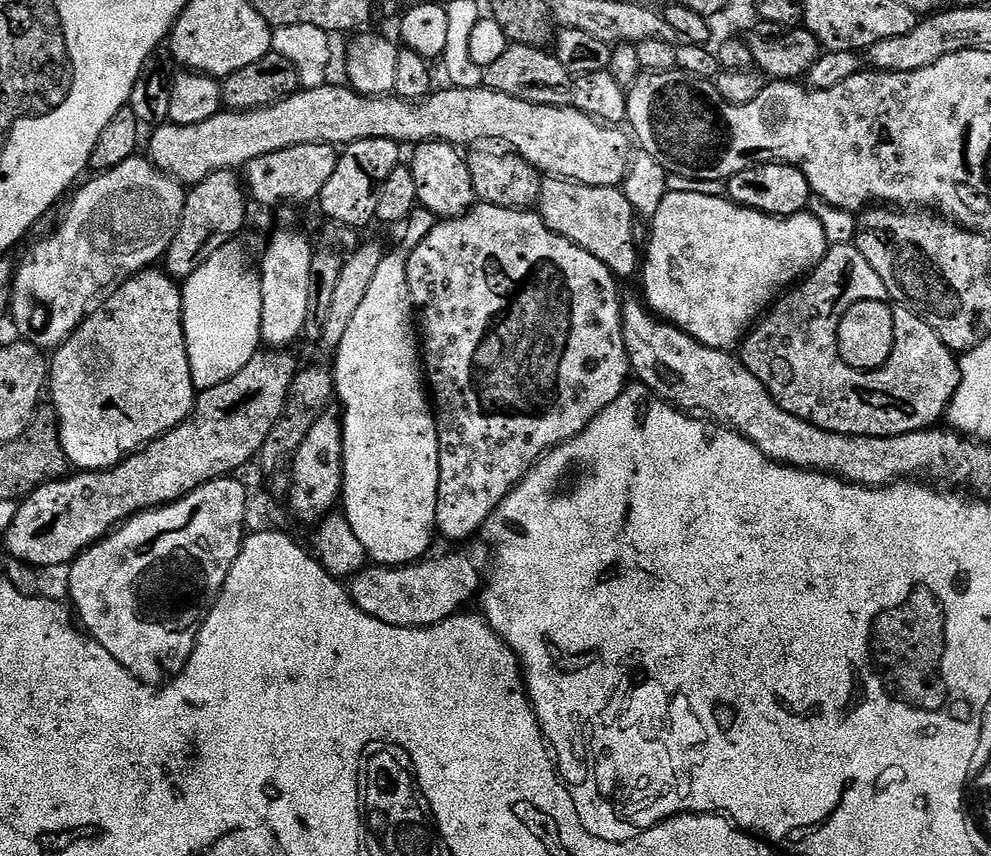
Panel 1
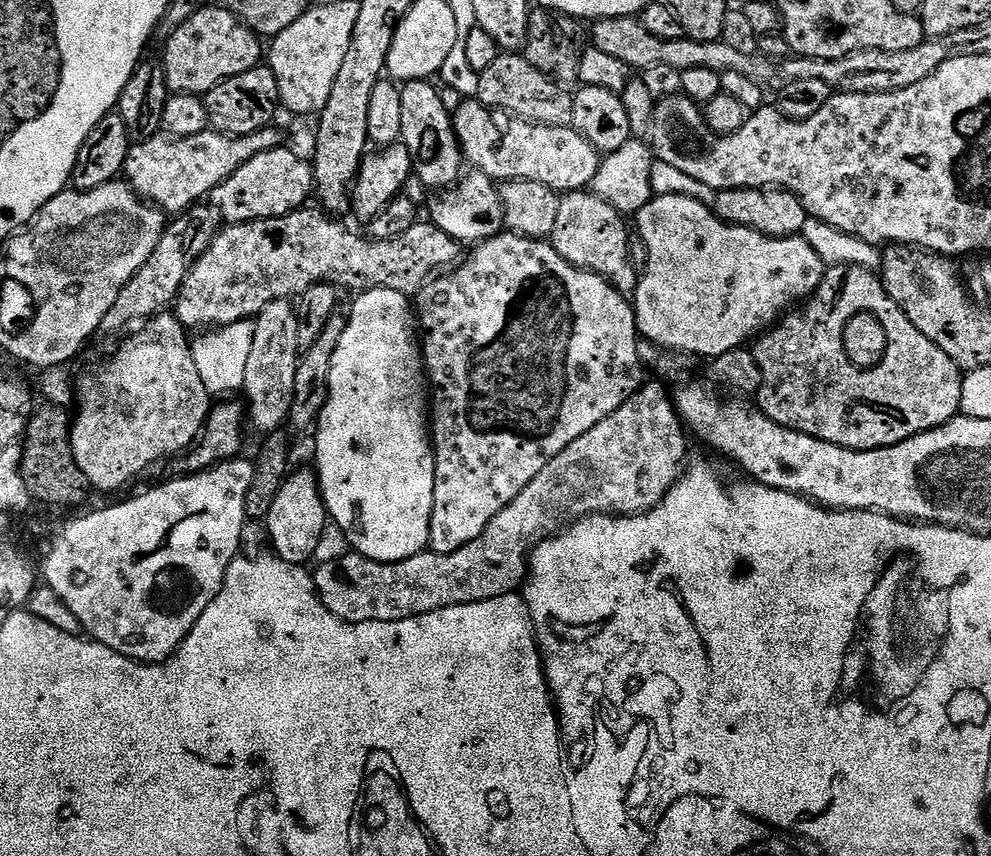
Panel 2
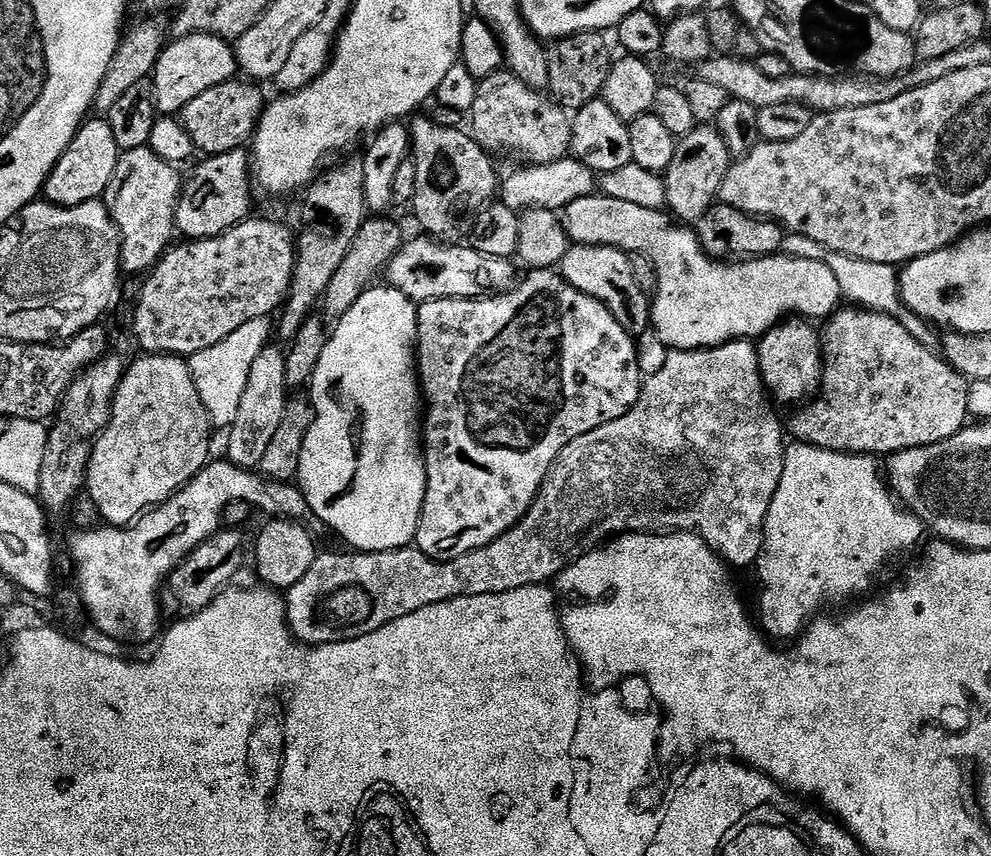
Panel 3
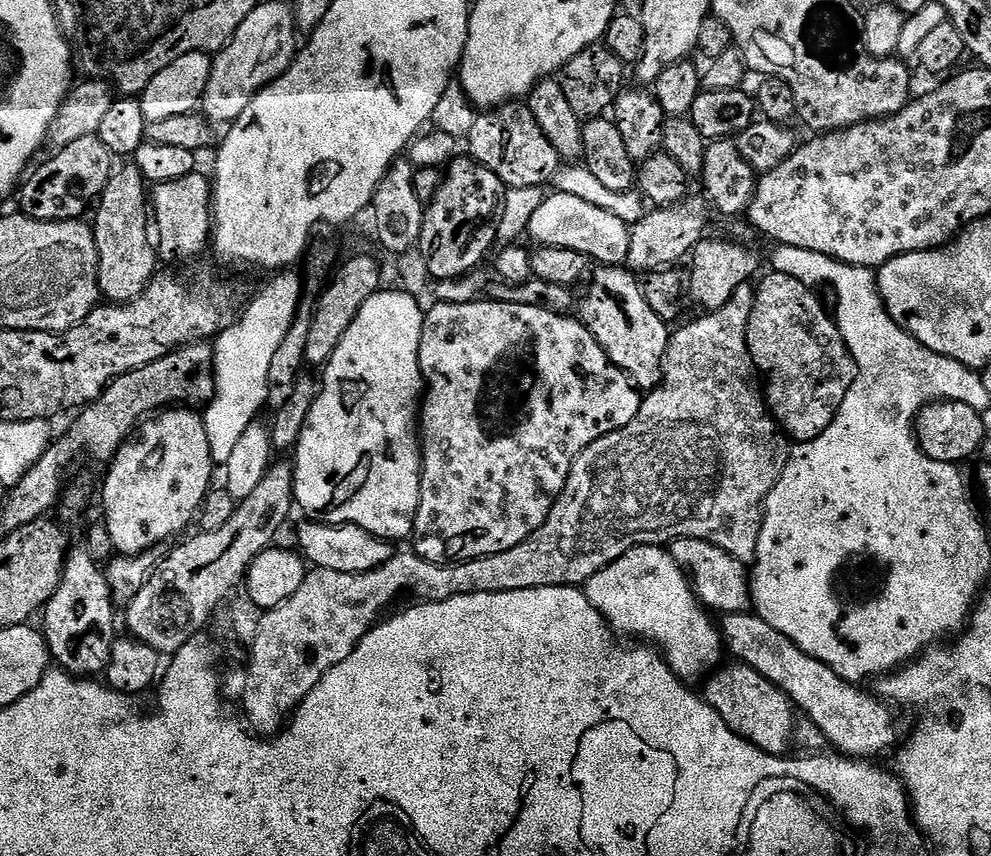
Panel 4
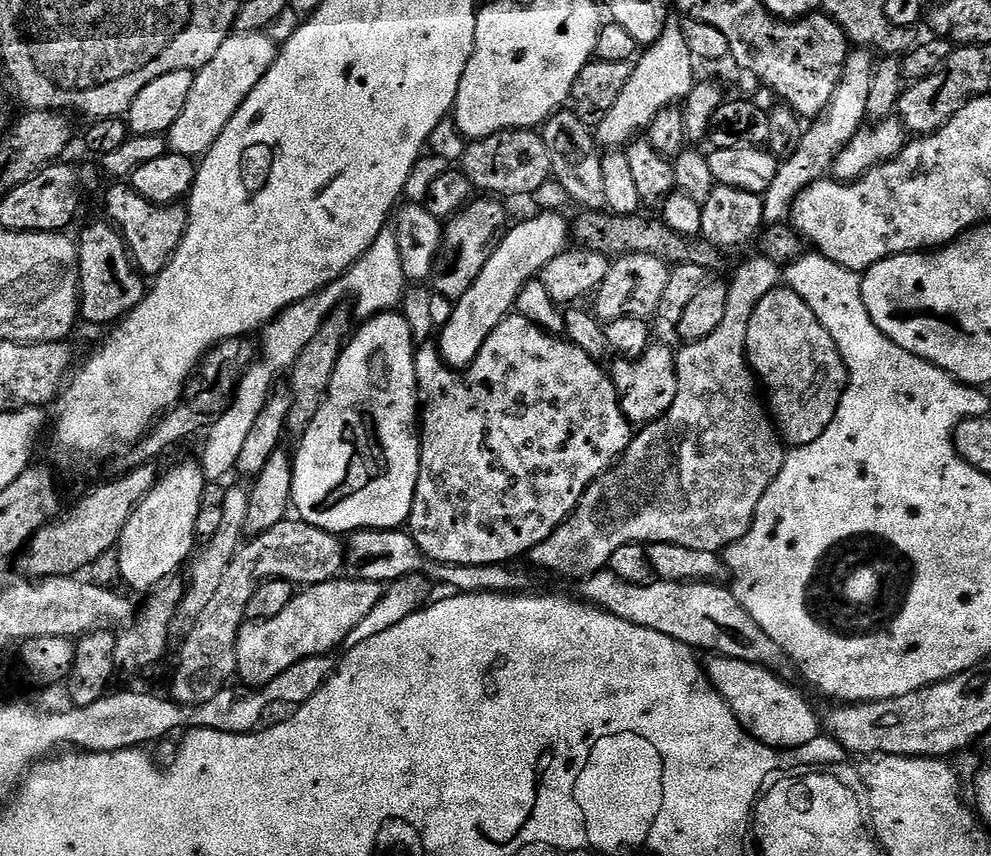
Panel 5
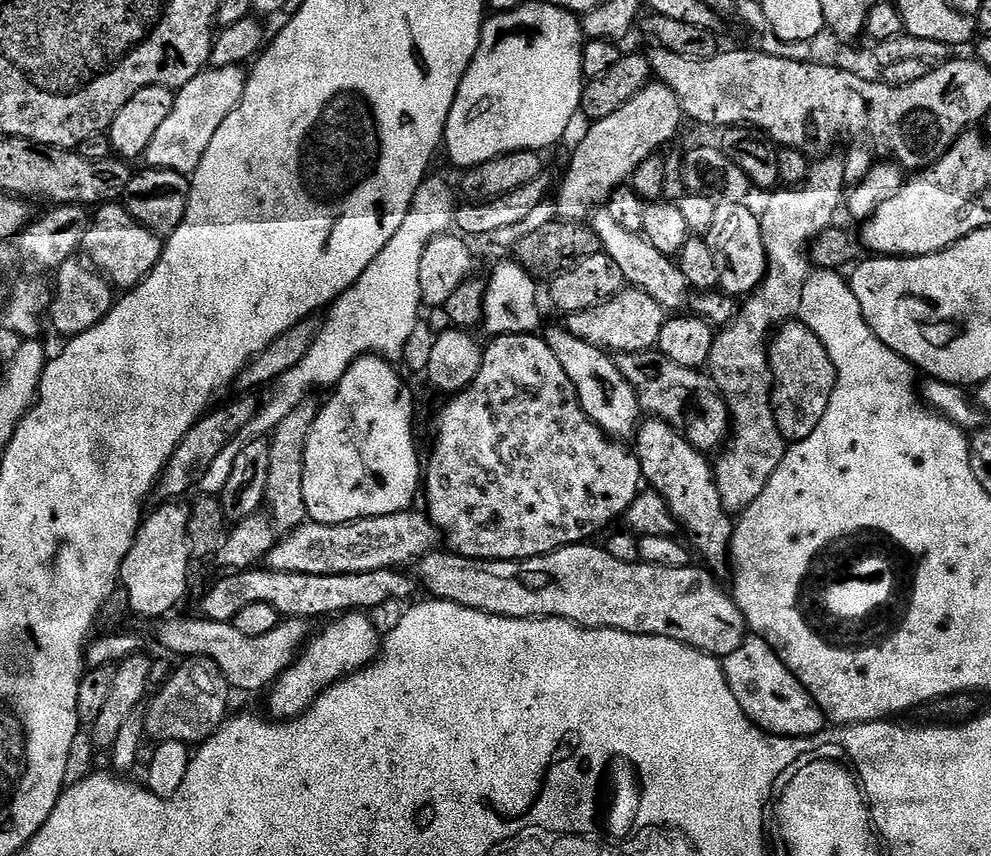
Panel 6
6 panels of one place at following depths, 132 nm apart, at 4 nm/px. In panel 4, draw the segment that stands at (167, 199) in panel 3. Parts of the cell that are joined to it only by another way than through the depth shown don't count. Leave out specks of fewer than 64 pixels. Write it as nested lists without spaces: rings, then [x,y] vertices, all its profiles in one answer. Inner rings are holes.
[[[128,162],[125,168],[117,167],[109,178],[105,190],[99,196],[94,219],[94,242],[98,246],[98,286],[101,297],[114,304],[128,304],[146,290],[146,286],[157,275],[158,257],[156,245],[150,235],[150,192],[146,181],[135,163]]]

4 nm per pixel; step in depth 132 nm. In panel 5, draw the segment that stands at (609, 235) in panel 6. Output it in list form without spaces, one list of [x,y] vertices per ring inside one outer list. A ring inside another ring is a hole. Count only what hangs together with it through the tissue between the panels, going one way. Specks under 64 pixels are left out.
[[[561,110],[555,112],[542,125],[542,135],[546,151],[550,154],[552,176],[566,190],[571,203],[581,204],[584,210],[607,209],[606,189],[602,179],[602,148],[596,143],[593,129],[583,124],[575,112]]]

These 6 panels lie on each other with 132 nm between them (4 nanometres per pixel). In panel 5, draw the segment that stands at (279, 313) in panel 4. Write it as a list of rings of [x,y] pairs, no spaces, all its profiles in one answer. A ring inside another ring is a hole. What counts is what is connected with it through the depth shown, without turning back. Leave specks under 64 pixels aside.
[[[384,227],[382,234],[374,238],[370,250],[362,254],[362,258],[354,267],[348,269],[345,276],[340,276],[333,284],[328,284],[322,291],[316,292],[310,298],[290,306],[285,312],[281,312],[275,320],[269,321],[263,329],[264,357],[253,362],[240,385],[236,387],[236,396],[232,405],[207,429],[208,441],[204,444],[204,460],[202,467],[205,477],[212,482],[220,482],[224,475],[235,469],[238,462],[238,453],[242,445],[246,443],[246,437],[250,434],[254,422],[268,407],[268,397],[277,383],[276,375],[279,372],[287,373],[294,366],[298,354],[306,350],[306,346],[318,334],[318,330],[324,325],[324,319],[331,314],[333,308],[341,307],[347,296],[356,296],[354,312],[357,317],[371,318],[378,312],[391,312],[401,307],[406,281],[402,270],[402,254],[398,250],[398,238],[391,227]]]

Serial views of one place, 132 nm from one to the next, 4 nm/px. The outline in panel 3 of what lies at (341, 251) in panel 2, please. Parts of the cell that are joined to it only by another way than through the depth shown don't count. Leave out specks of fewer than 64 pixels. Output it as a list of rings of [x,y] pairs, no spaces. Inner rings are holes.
[[[249,218],[221,236],[180,243],[184,244],[169,247],[160,257],[156,267],[147,273],[148,281],[140,288],[136,309],[132,312],[132,332],[140,343],[141,353],[190,358],[230,338],[238,326],[271,317],[271,312],[275,313],[287,301],[298,244],[293,229],[291,232],[286,225],[276,220]],[[421,234],[400,245],[398,254],[394,254],[388,263],[386,284],[406,294],[406,298],[417,305],[431,300],[478,300],[486,296],[503,296],[518,283],[517,265],[512,263],[509,258],[482,254],[474,246],[446,244]]]

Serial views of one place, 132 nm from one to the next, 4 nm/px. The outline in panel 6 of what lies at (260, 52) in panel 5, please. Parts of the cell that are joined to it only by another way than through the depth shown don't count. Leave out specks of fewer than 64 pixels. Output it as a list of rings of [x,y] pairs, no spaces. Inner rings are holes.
[[[226,66],[209,67],[186,82],[186,86],[175,93],[176,101],[170,118],[162,122],[150,146],[144,151],[143,163],[150,168],[165,168],[191,177],[198,170],[202,154],[206,154],[206,146],[210,146],[210,141],[214,138],[214,130],[218,130],[218,126],[222,126],[222,122],[226,122],[226,118],[230,118],[230,114],[238,106],[247,81],[243,67]]]

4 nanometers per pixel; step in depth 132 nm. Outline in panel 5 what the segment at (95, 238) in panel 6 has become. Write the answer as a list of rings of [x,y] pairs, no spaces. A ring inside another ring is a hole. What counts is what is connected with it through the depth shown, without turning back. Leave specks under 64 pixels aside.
[[[116,182],[104,196],[104,208],[120,237],[128,243],[128,253],[145,277],[155,278],[174,258],[188,229],[188,209],[175,204],[151,204],[132,188],[131,183]]]

